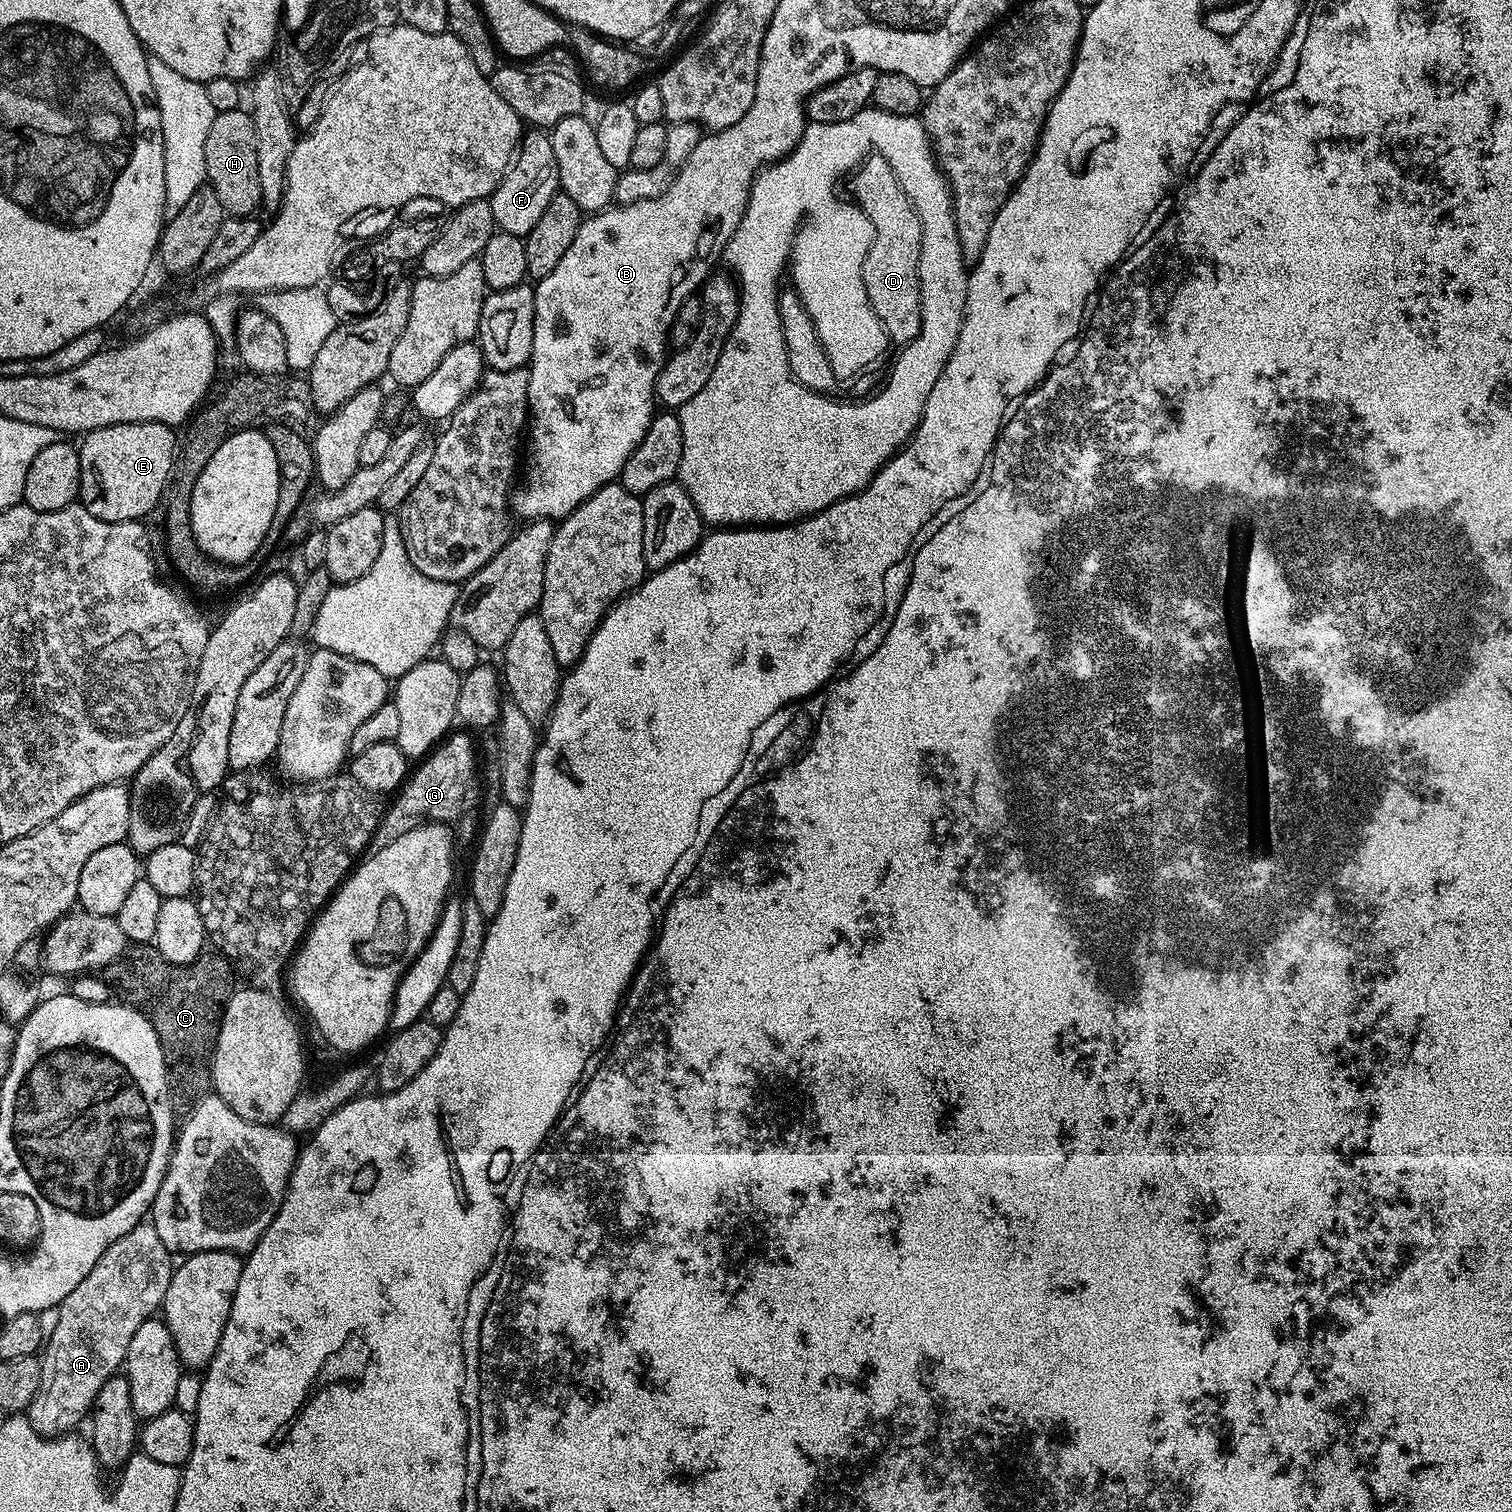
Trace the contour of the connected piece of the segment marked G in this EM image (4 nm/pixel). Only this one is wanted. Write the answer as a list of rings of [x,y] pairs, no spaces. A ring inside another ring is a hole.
[[[449,735],[443,743],[433,748],[427,756],[423,757],[421,764],[424,765],[417,772],[415,769],[411,773],[410,779],[395,797],[397,800],[386,808],[380,817],[380,822],[376,826],[376,831],[372,833],[370,841],[373,849],[386,846],[394,838],[406,834],[420,824],[452,822],[452,819],[459,814],[460,803],[468,792],[468,783],[471,782],[472,771],[476,768],[476,752],[472,749],[470,737],[456,735]]]

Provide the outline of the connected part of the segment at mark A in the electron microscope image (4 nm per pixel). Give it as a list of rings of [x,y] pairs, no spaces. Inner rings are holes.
[[[141,1222],[113,1242],[106,1254],[102,1254],[102,1258],[94,1262],[94,1270],[90,1270],[90,1274],[86,1274],[86,1278],[82,1278],[82,1282],[78,1282],[74,1290],[70,1290],[68,1297],[60,1303],[60,1321],[58,1326],[54,1326],[54,1334],[46,1337],[46,1347],[39,1357],[42,1382],[26,1413],[40,1436],[67,1436],[73,1430],[79,1429],[76,1427],[83,1420],[85,1423],[98,1390],[102,1390],[108,1379],[125,1367],[127,1351],[138,1326],[153,1319],[161,1311],[173,1267],[173,1253],[166,1246],[162,1246],[158,1230],[154,1230],[151,1222]]]

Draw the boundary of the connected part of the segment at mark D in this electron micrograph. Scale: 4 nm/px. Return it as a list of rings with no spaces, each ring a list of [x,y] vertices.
[[[875,154],[857,168],[851,177],[851,199],[859,204],[875,230],[874,241],[863,259],[863,282],[871,308],[884,328],[885,337],[896,346],[918,338],[922,326],[918,258],[922,246],[922,226],[912,200],[900,189],[886,158]]]

